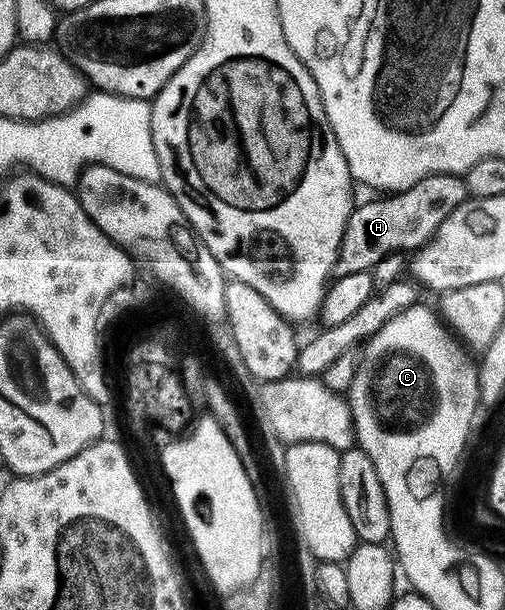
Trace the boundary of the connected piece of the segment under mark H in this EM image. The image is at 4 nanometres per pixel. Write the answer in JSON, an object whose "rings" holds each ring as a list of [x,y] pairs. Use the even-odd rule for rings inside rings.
{"rings":[[[431,173],[415,185],[391,193],[394,194],[383,201],[366,201],[363,205],[361,202],[350,213],[342,246],[338,248],[338,260],[333,267],[338,277],[373,270],[373,265],[380,264],[389,253],[421,249],[433,237],[440,223],[444,223],[454,208],[468,197],[467,184],[457,173]]]}

